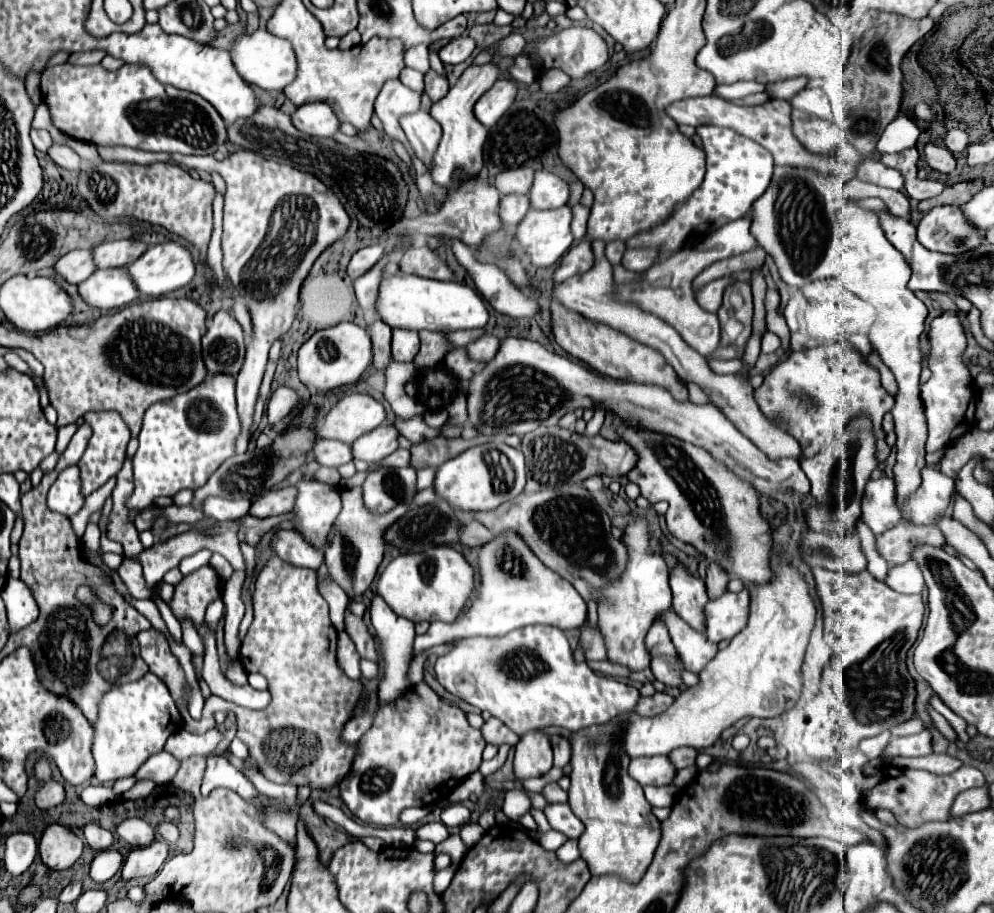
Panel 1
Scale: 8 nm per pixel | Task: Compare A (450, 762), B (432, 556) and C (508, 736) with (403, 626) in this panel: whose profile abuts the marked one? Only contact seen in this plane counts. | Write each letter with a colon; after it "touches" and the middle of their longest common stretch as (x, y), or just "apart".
A: touches (396, 698)
B: touches (393, 610)
C: apart

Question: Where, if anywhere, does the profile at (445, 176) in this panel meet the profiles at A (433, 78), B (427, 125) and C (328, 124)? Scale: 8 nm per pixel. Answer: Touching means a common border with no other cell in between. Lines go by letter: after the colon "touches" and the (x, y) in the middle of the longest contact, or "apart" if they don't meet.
A: touches (442, 98)
B: touches (439, 139)
C: apart

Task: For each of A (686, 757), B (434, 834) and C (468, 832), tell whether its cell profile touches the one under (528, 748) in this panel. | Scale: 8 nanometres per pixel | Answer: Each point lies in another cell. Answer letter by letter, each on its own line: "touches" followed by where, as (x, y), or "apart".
A: apart
B: apart
C: apart

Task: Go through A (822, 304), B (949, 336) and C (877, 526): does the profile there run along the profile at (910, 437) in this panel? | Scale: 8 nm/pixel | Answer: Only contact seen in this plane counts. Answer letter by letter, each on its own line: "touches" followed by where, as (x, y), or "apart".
A: touches (805, 315)
B: touches (924, 417)
C: touches (896, 496)

